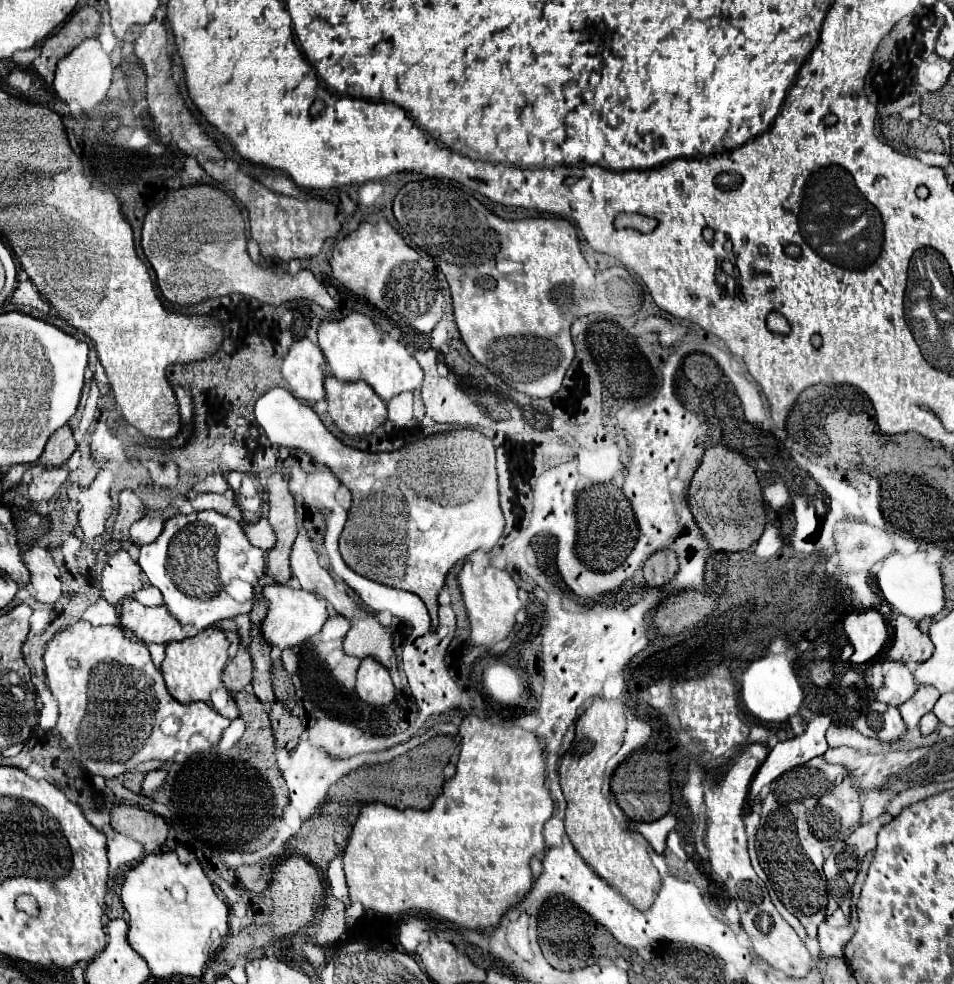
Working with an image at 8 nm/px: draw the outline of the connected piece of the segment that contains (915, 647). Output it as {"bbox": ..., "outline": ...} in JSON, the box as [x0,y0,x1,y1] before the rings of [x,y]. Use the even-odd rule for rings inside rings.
{"bbox":[886,616,934,662],"outline":[[[908,616],[894,620],[894,644],[886,652],[886,660],[892,662],[924,662],[932,656],[934,644],[926,634],[920,632],[916,622]]]}

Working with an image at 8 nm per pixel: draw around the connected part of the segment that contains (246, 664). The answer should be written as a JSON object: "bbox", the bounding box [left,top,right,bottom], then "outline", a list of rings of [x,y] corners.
{"bbox":[222,646,252,692],"outline":[[[240,646],[236,656],[228,660],[222,680],[230,692],[240,692],[252,682],[252,660],[244,646]]]}

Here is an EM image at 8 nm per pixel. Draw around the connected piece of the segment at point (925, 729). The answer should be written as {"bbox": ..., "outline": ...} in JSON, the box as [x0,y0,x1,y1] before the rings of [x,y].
{"bbox":[920,712,938,736],"outline":[[[928,712],[928,714],[924,714],[922,718],[920,718],[920,736],[928,736],[928,734],[932,734],[934,730],[936,730],[936,726],[938,726],[938,718],[932,714],[932,712]]]}

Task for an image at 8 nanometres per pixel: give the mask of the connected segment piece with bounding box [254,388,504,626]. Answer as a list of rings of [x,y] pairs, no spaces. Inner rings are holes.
[[[272,388],[258,398],[254,406],[256,422],[264,428],[270,442],[290,448],[302,448],[316,462],[332,468],[336,478],[350,488],[352,506],[348,522],[340,536],[340,554],[344,562],[368,580],[414,592],[426,604],[432,624],[438,622],[438,592],[444,588],[448,570],[474,550],[492,550],[504,532],[504,516],[498,500],[496,448],[480,432],[460,428],[432,434],[416,440],[396,452],[364,452],[338,440],[308,406],[298,402],[286,388]]]

